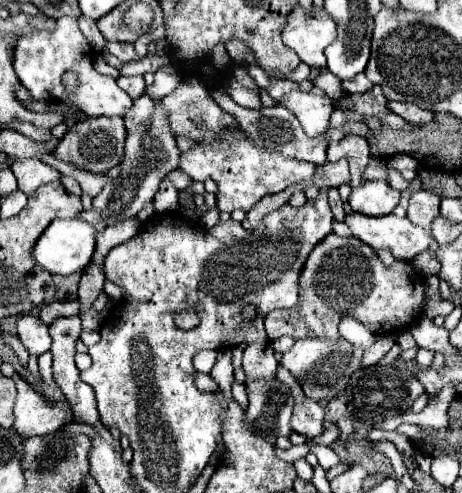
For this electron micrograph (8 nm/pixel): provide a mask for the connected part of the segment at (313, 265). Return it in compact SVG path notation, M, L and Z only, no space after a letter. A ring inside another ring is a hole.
M330 232L324 240L320 240L304 264L304 272L300 274L300 300L296 308L270 312L266 316L266 332L270 340L280 336L292 336L294 340L314 336L328 338L336 336L340 318L350 316L374 334L392 334L406 330L412 324L424 298L424 278L410 262L396 260L392 266L384 266L374 248L362 240Z

